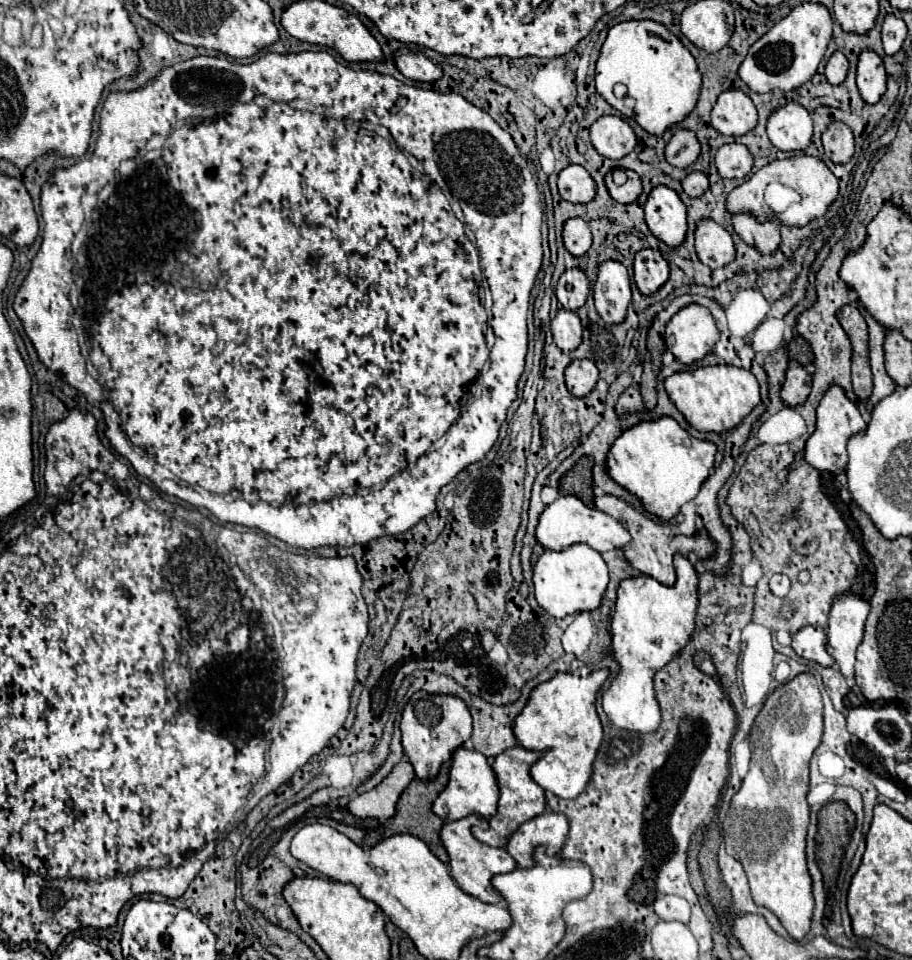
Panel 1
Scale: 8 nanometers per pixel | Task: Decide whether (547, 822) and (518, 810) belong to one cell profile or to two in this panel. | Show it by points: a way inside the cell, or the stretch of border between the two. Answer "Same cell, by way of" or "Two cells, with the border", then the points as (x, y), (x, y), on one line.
Two cells, with the border (505, 847), (507, 838), (510, 838), (511, 834), (514, 834), (519, 829), (519, 826), (547, 810)

